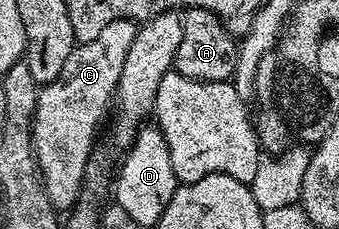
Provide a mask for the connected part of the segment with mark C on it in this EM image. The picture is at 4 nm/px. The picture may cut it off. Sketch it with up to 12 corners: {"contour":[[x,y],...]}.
{"contour":[[133,21],[75,44],[39,88],[34,158],[55,210],[80,199]]}

